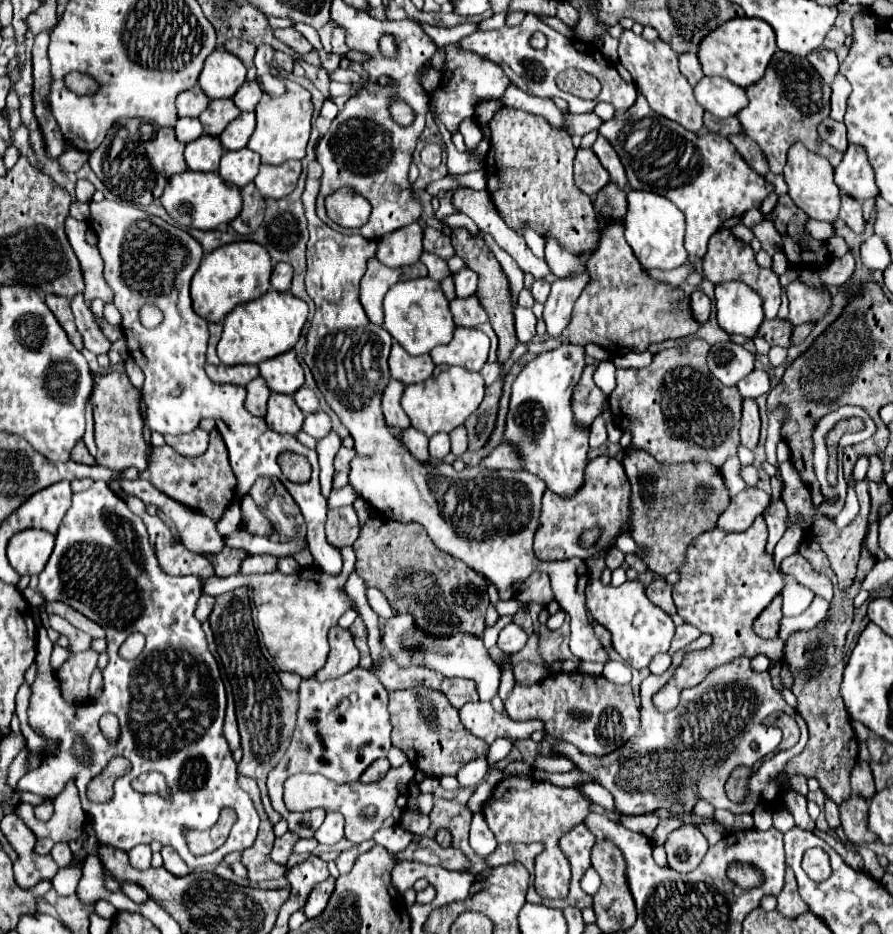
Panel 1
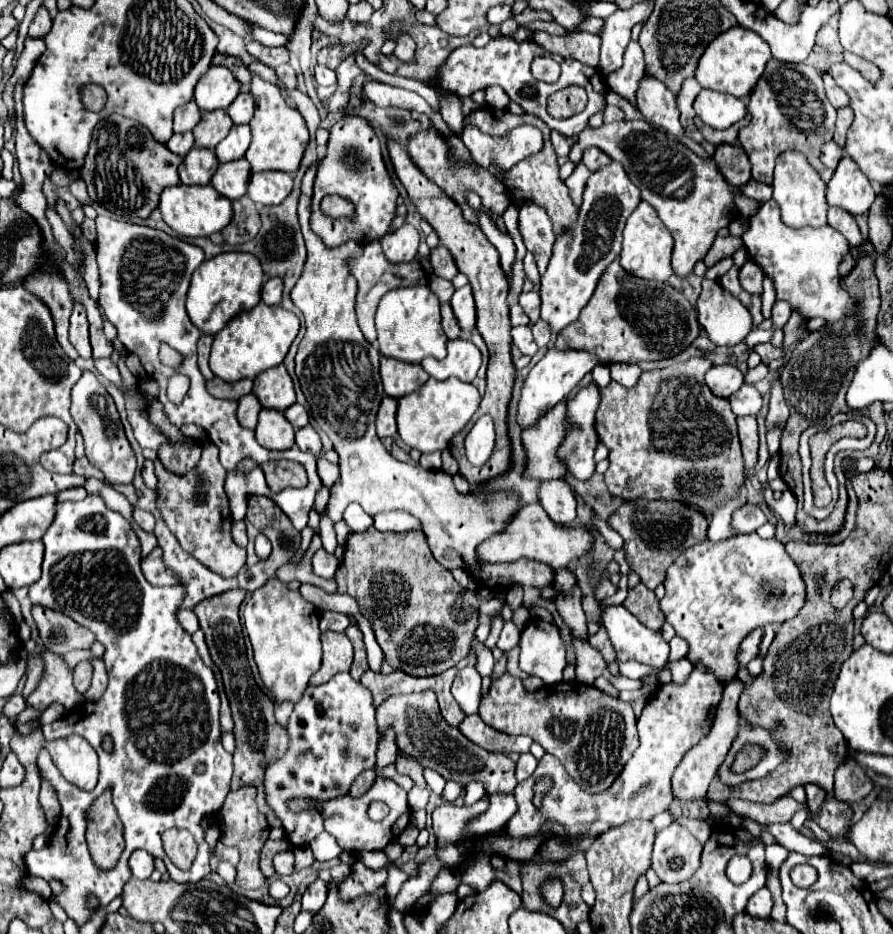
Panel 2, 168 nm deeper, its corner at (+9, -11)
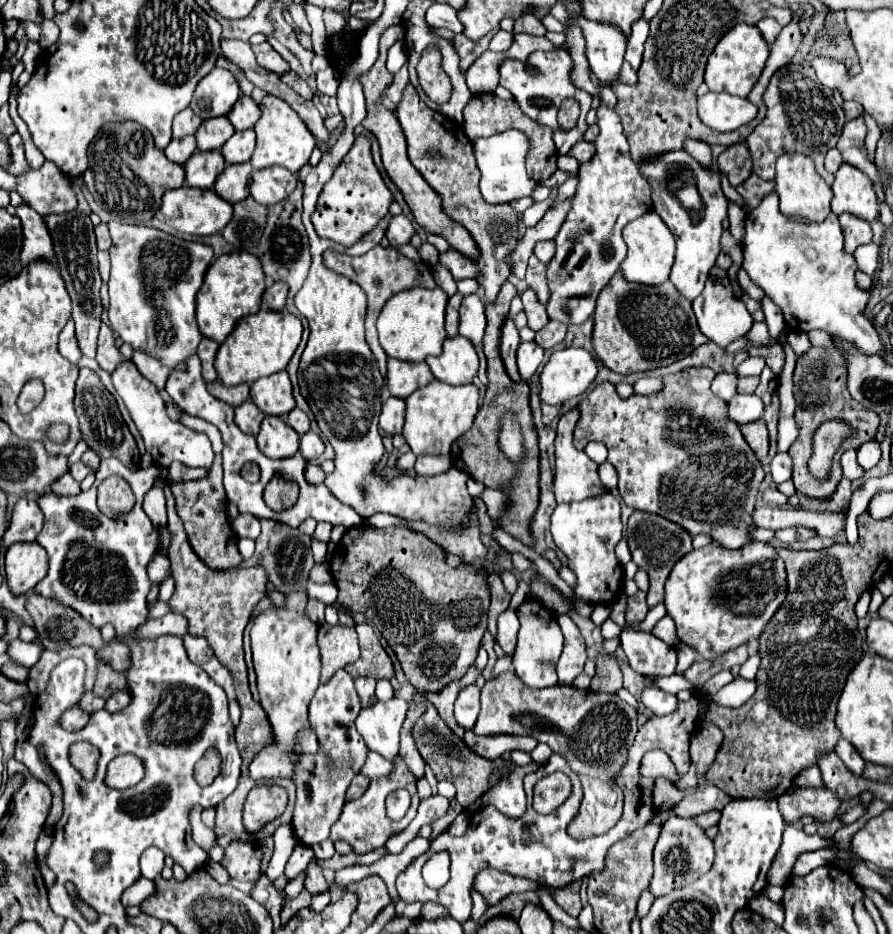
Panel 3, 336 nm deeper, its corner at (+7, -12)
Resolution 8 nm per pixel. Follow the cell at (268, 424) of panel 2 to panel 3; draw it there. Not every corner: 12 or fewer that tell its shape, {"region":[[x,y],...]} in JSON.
{"region":[[267,415],[257,445],[267,457],[291,457],[299,435],[283,417]]}

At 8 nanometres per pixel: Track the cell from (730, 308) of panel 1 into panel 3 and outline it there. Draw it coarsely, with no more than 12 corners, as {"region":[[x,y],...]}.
{"region":[[725,281],[693,301],[701,333],[731,345],[753,317]]}

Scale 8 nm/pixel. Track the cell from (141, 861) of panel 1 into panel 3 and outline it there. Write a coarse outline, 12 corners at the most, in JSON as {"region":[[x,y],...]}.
{"region":[[157,847],[141,855],[141,875],[159,877],[165,853]]}

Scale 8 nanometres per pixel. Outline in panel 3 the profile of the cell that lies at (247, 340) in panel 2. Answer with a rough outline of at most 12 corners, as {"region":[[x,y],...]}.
{"region":[[261,309],[221,343],[215,369],[227,387],[283,371],[301,319]]}

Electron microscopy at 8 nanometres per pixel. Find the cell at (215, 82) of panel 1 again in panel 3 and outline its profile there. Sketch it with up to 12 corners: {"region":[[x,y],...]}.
{"region":[[215,67],[195,89],[191,109],[201,119],[227,115],[239,83]]}

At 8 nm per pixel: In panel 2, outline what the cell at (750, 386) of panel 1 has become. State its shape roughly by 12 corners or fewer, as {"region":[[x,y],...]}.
{"region":[[743,384],[731,398],[735,416],[757,414],[761,394]]}

